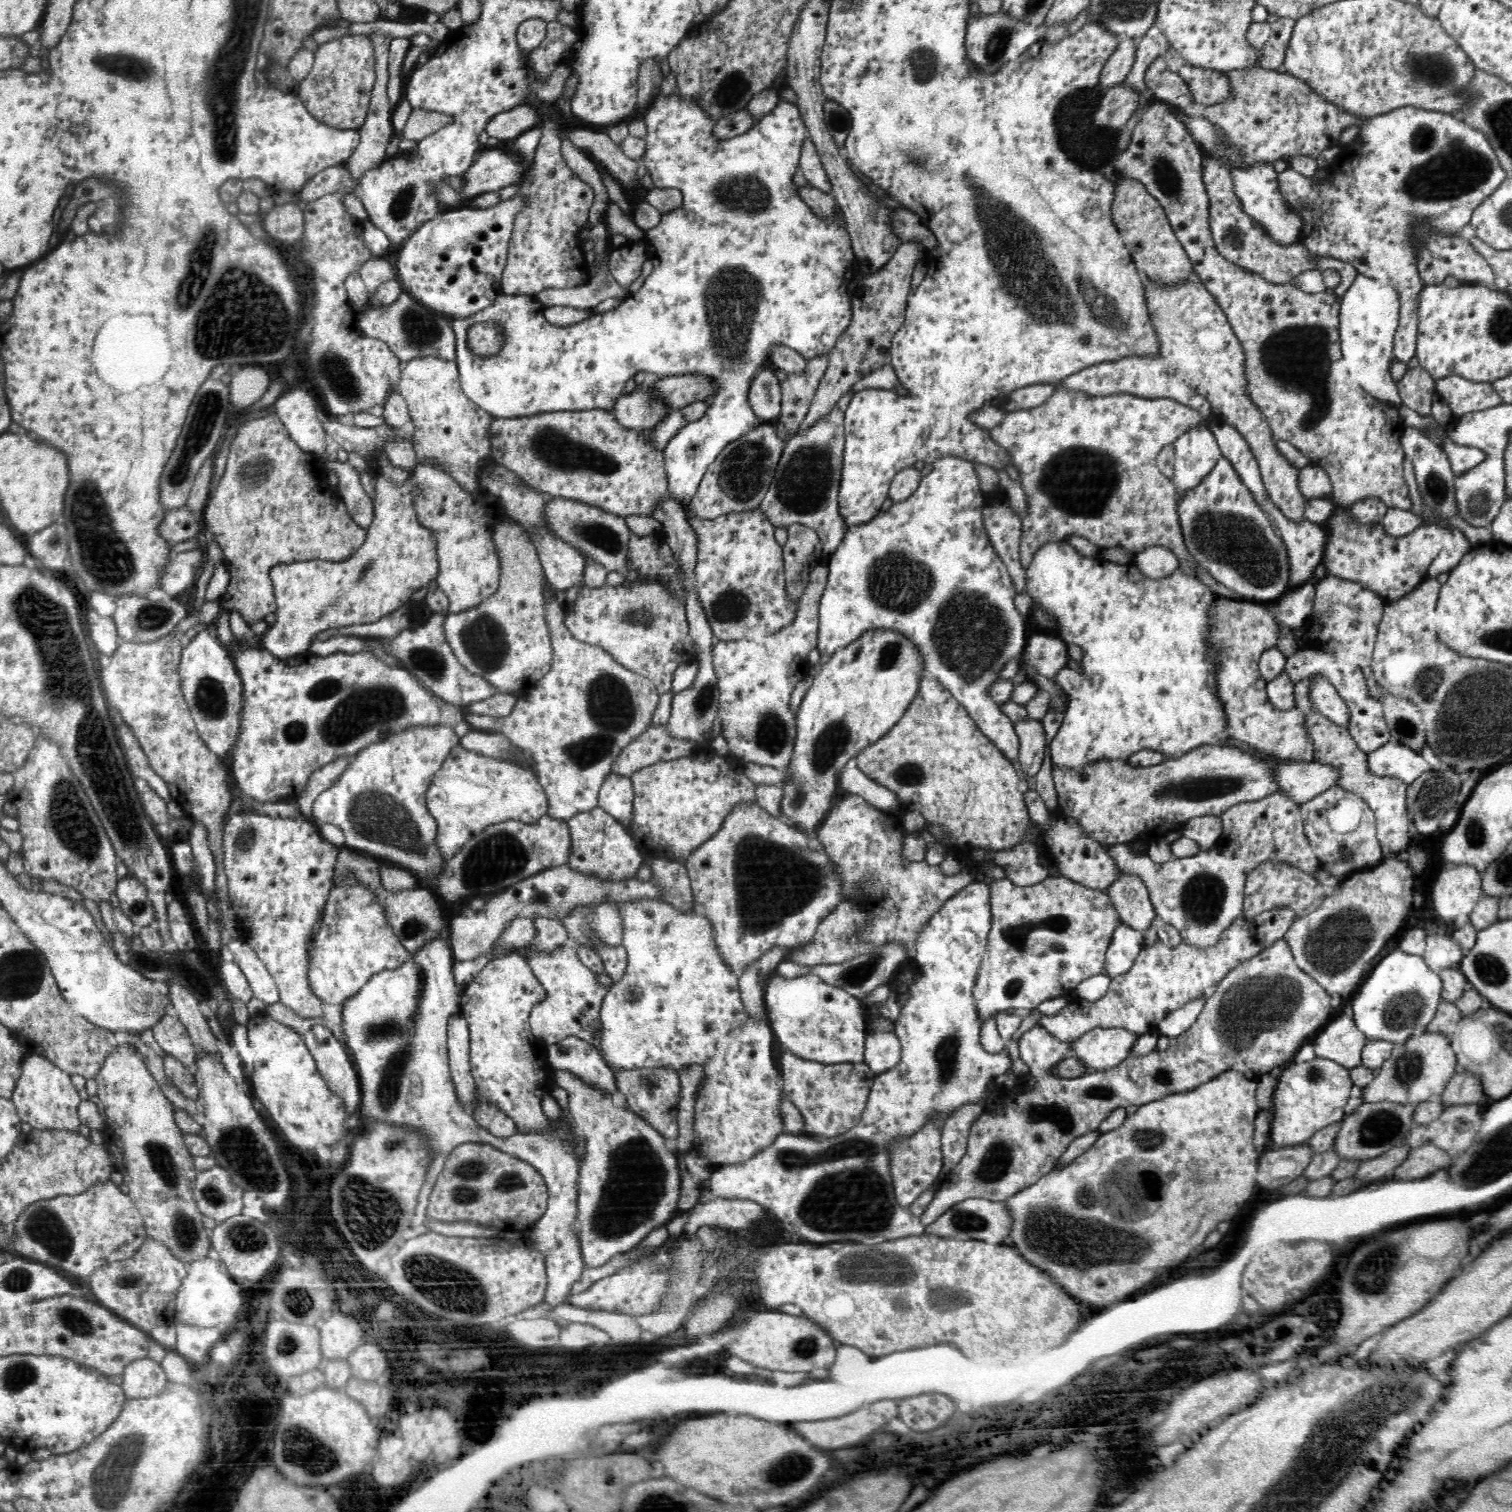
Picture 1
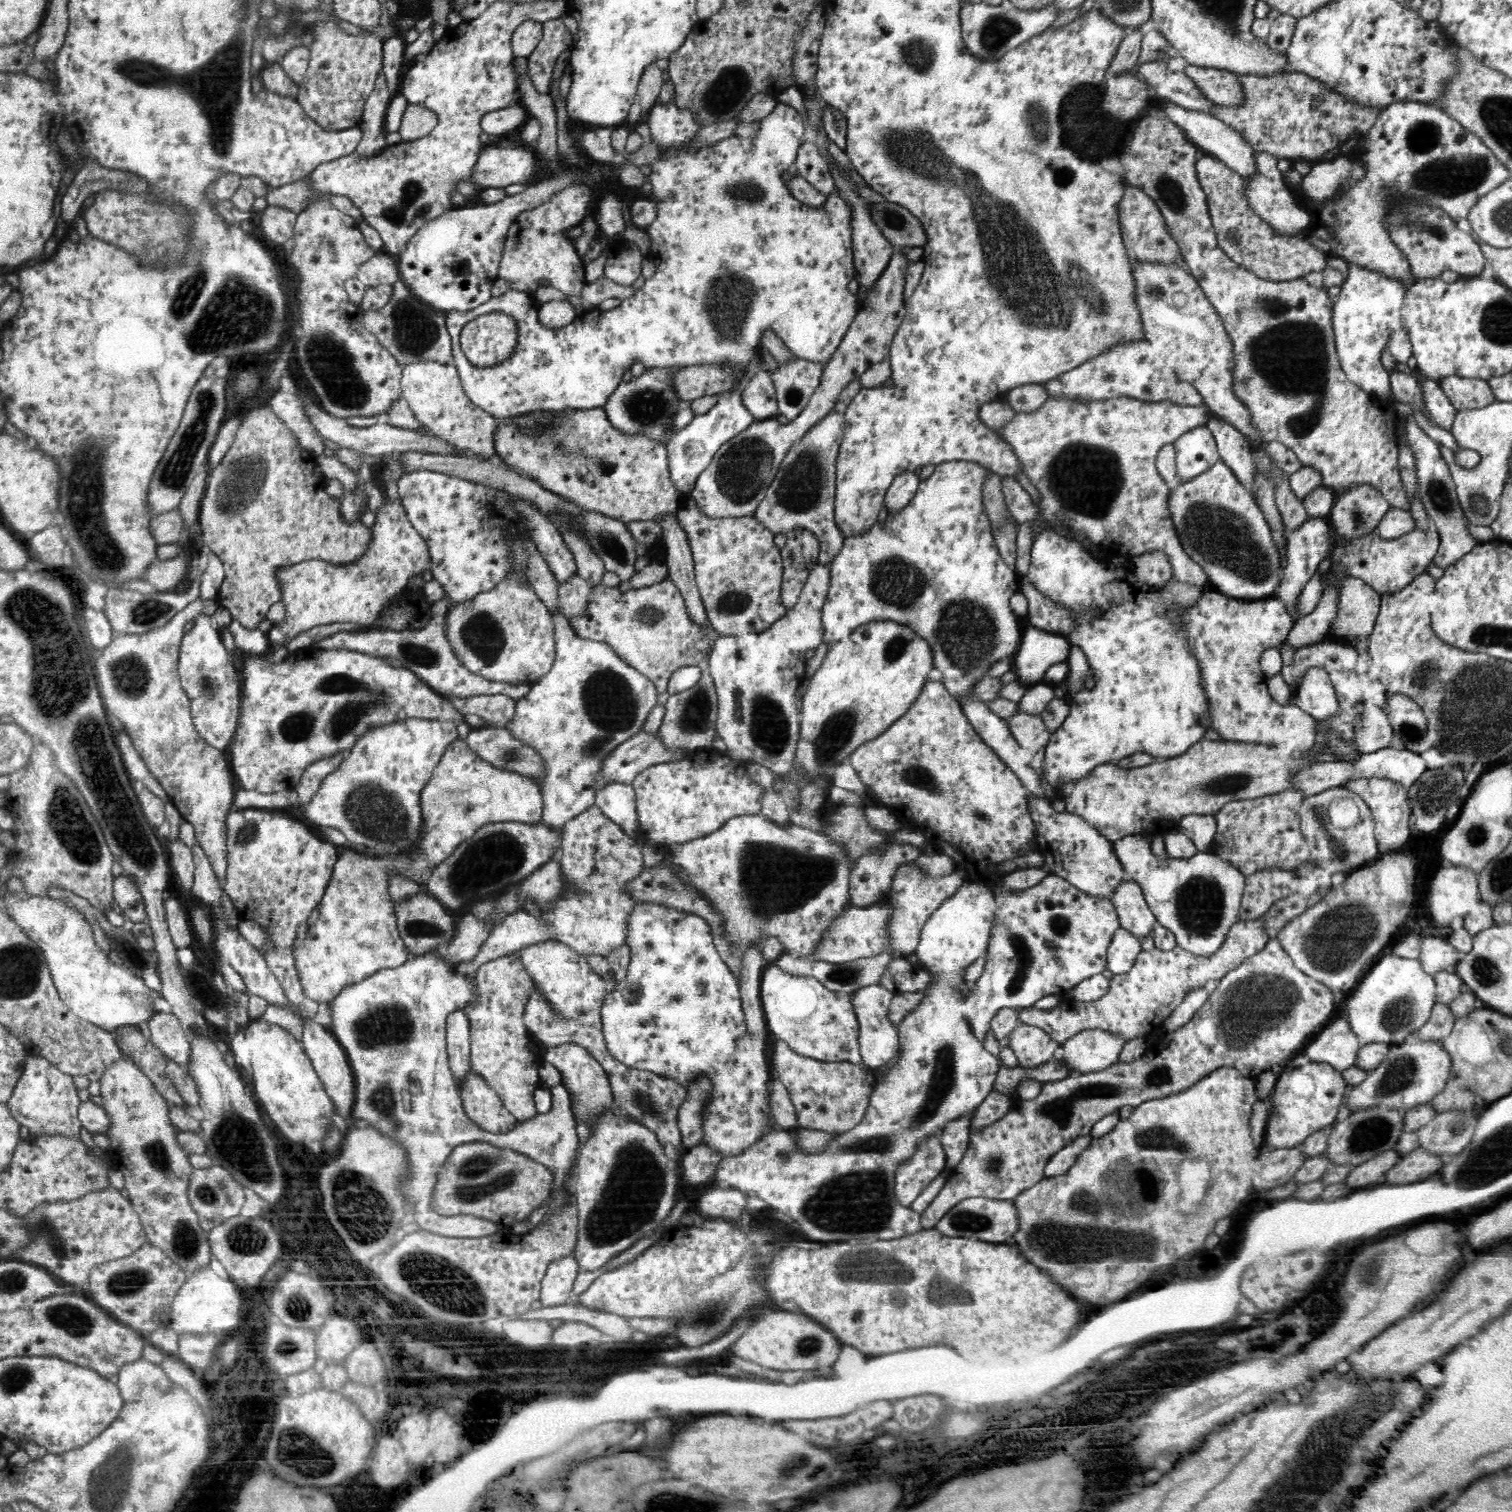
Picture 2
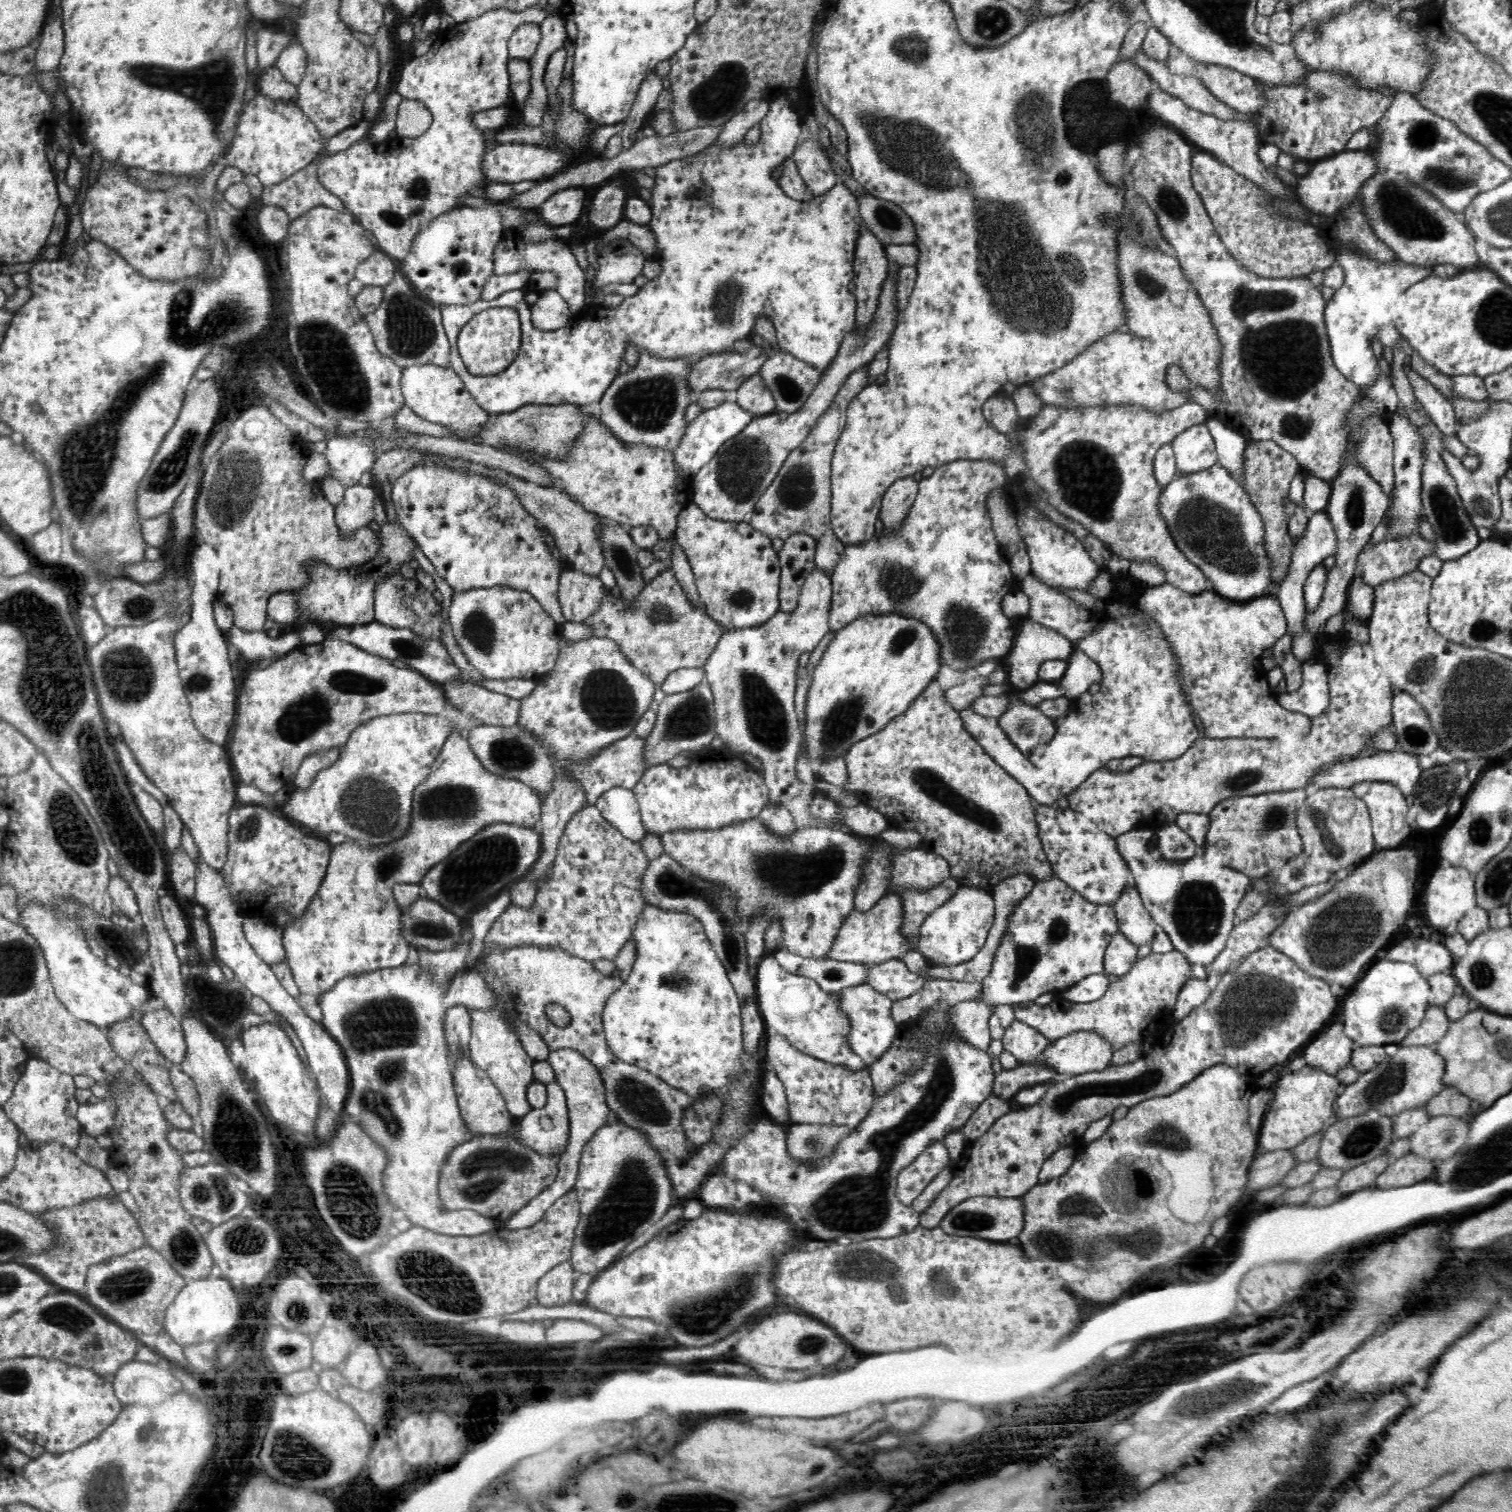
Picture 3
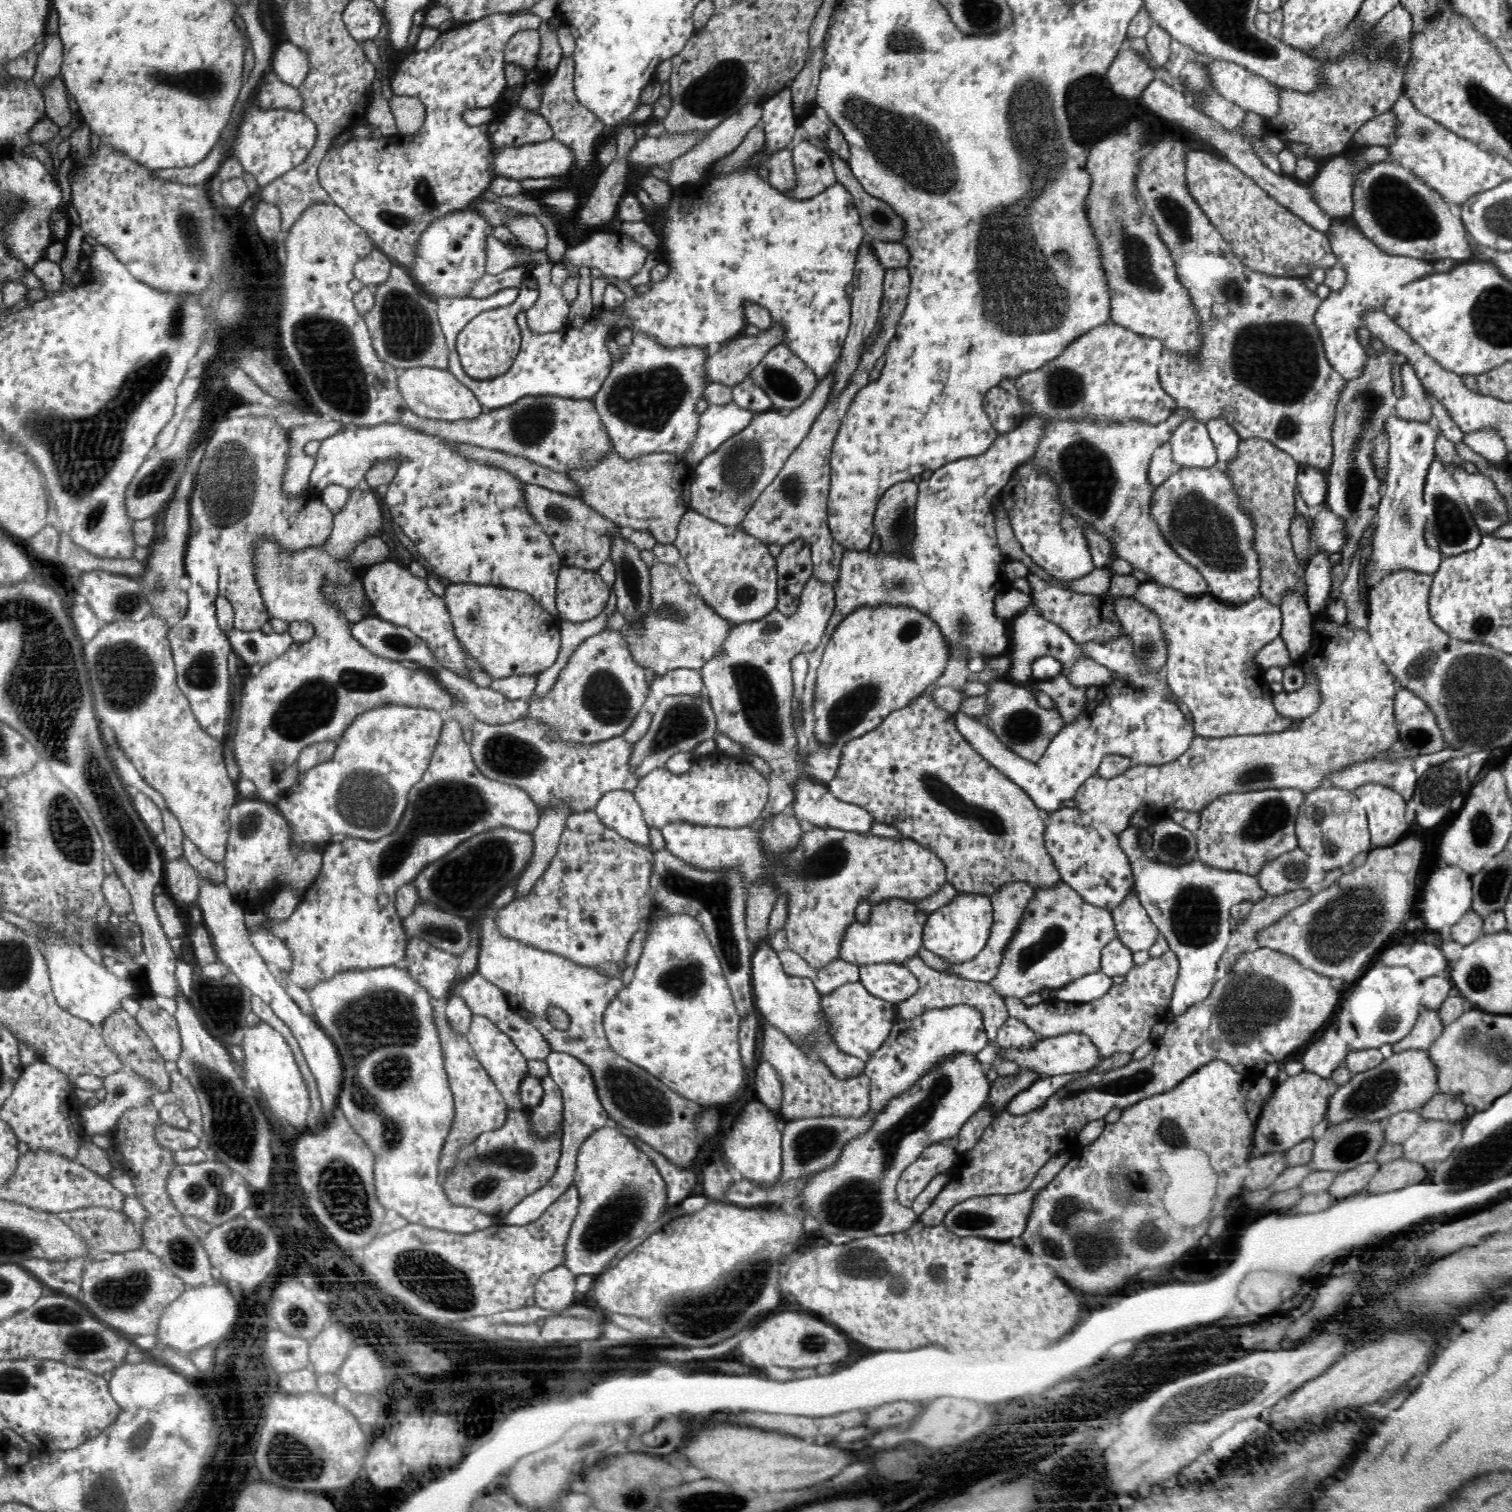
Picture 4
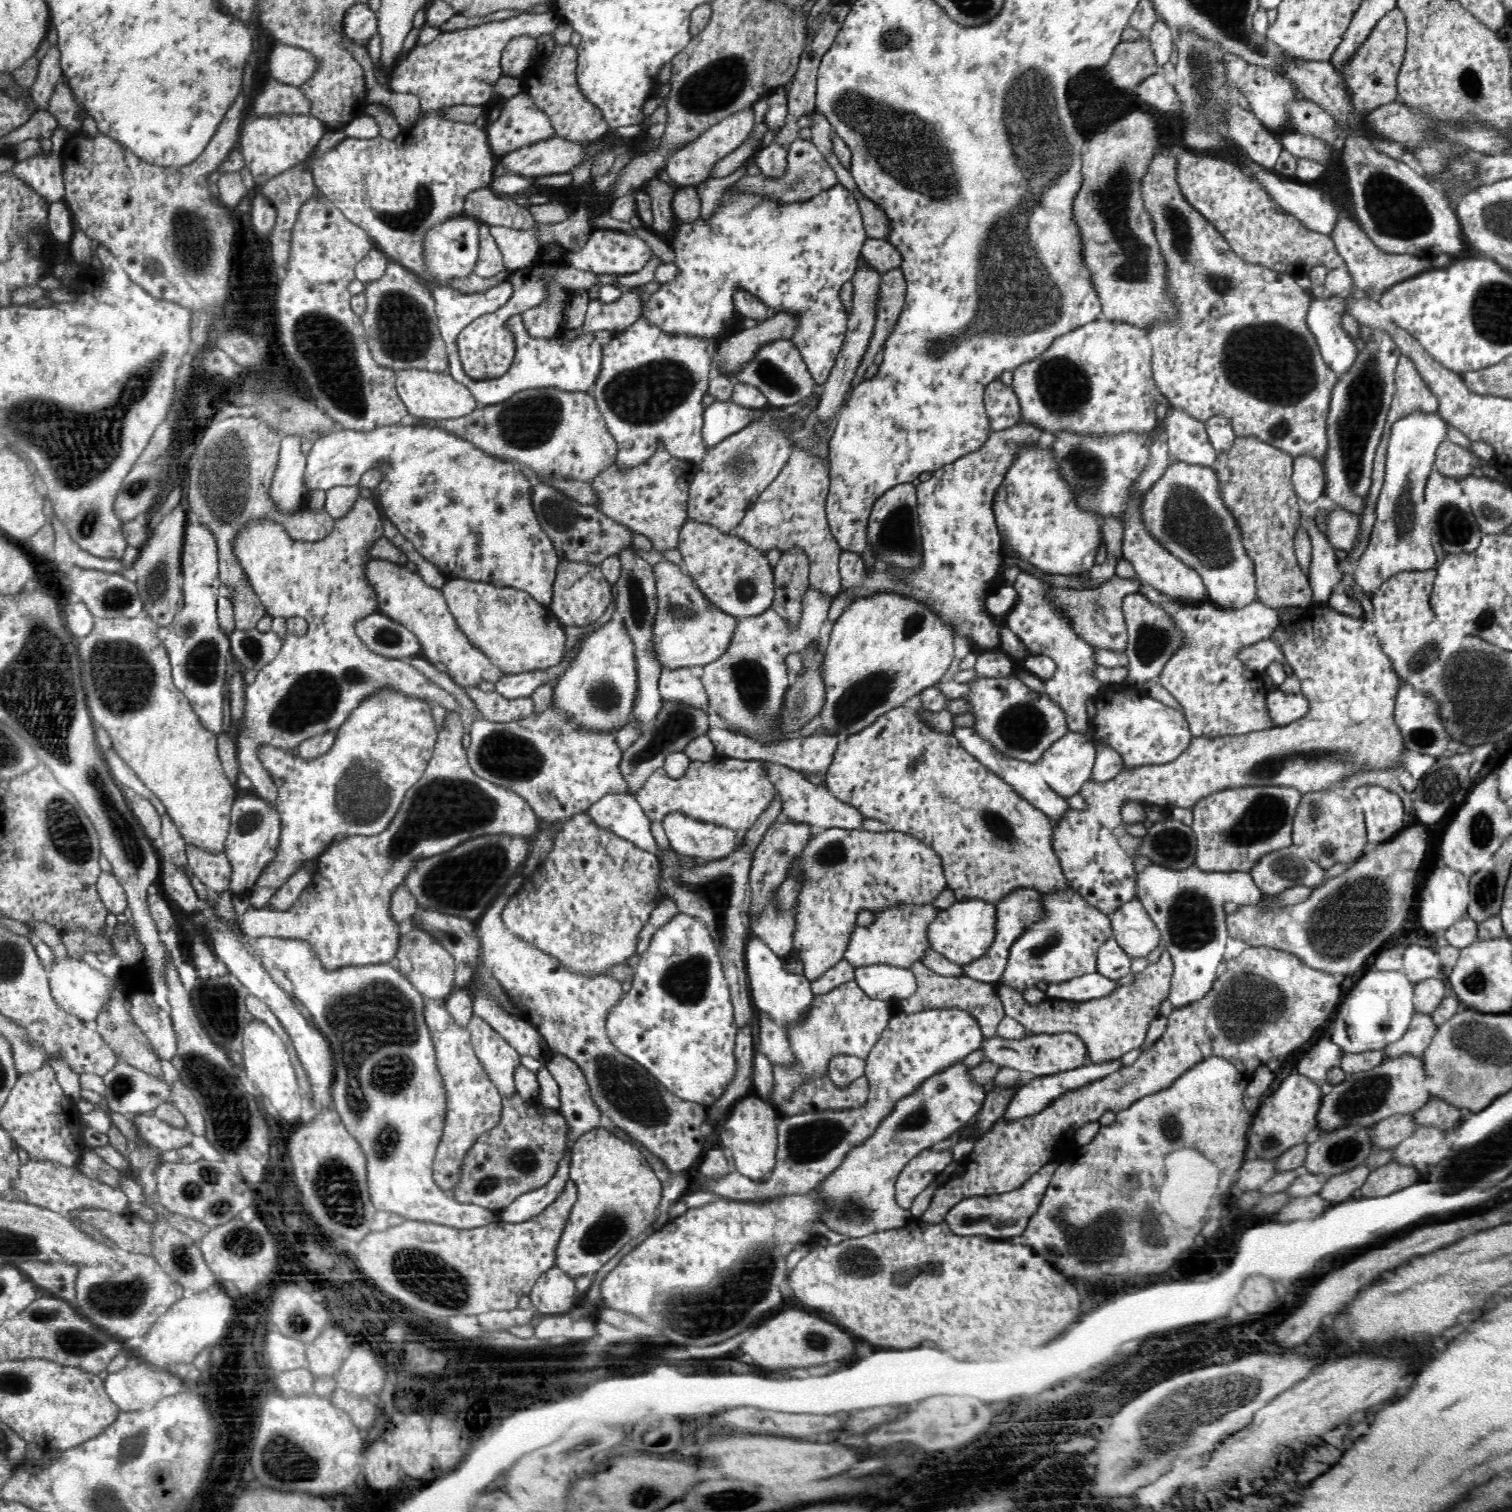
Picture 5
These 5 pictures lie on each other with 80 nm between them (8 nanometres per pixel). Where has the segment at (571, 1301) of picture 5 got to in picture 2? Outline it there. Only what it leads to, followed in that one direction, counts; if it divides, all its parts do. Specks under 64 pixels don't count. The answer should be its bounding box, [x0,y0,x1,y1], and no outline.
[539,1254,579,1307]

